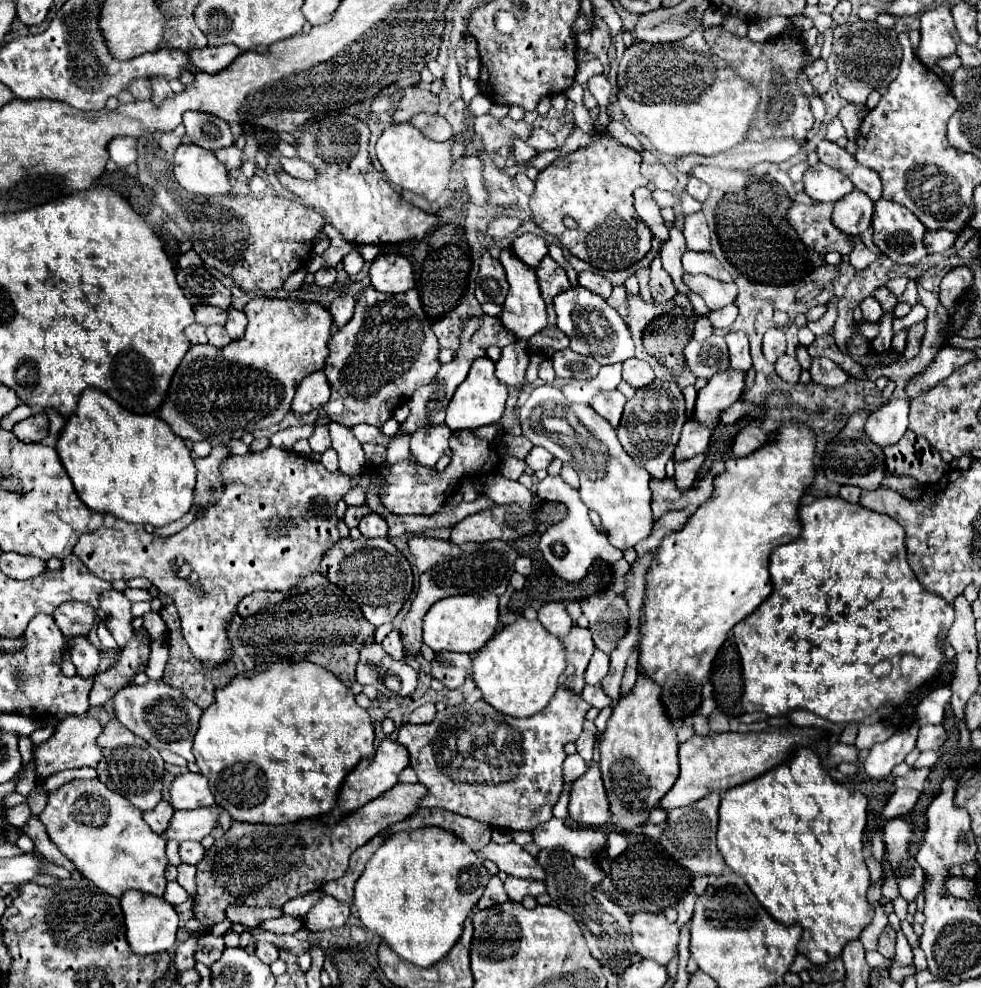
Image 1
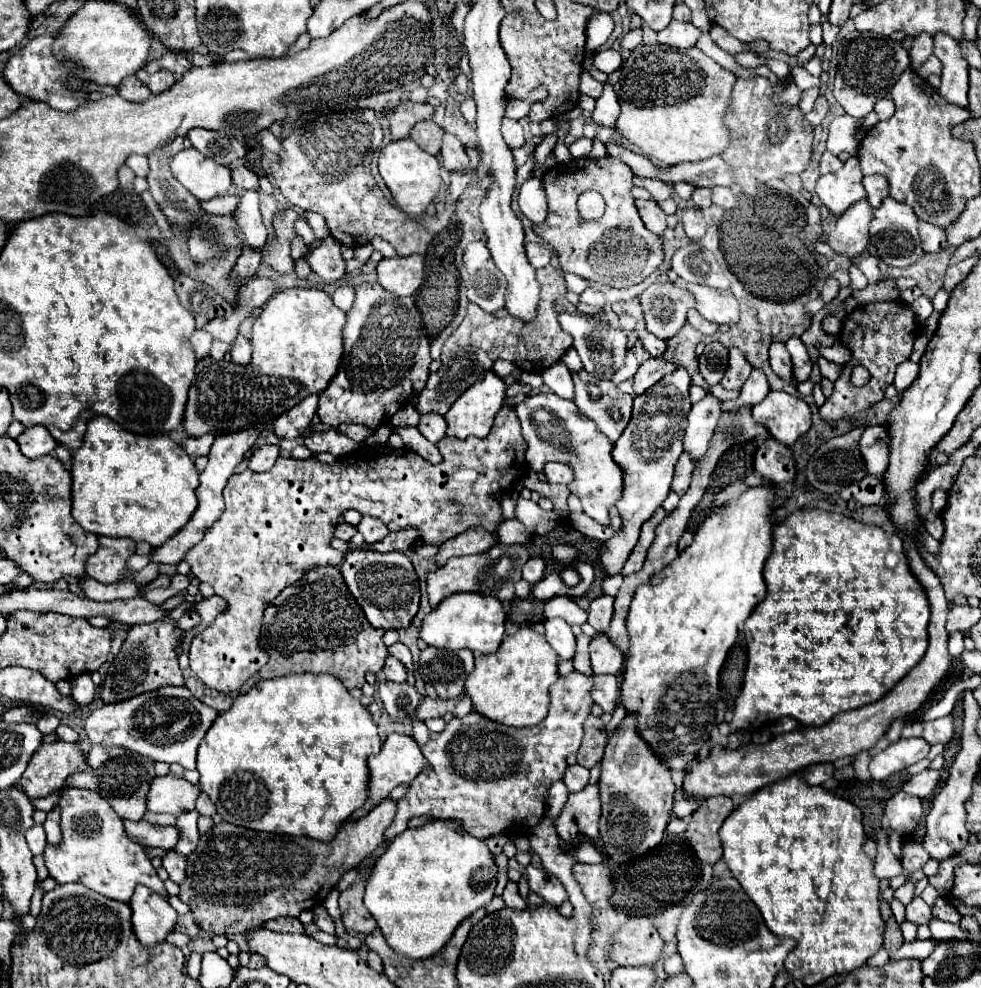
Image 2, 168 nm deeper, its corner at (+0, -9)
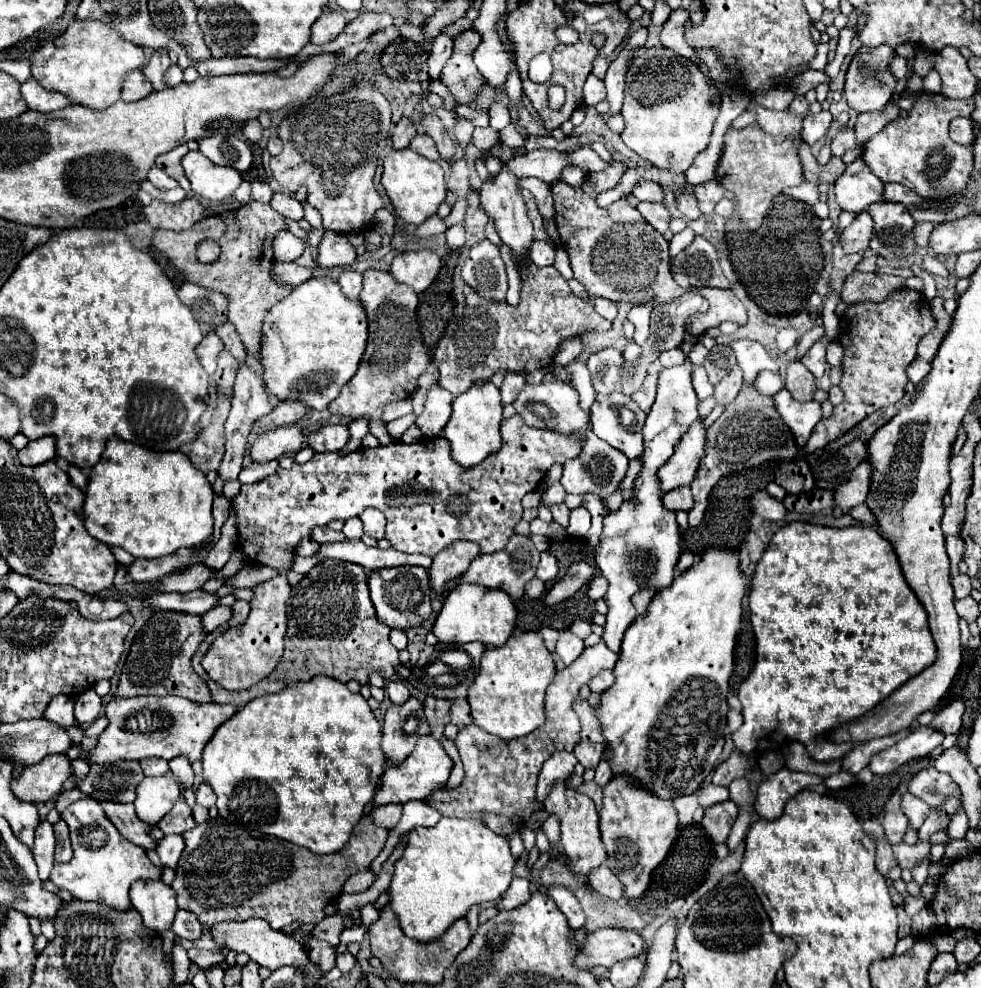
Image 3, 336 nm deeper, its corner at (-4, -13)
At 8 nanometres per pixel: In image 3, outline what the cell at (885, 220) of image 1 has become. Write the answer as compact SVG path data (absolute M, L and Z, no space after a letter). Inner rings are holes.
M875 202L867 208L875 222L871 250L883 258L907 258L915 250L913 226L909 210L897 202Z

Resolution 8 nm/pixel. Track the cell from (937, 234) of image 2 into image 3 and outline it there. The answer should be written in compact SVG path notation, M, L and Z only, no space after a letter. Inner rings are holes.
M917 222L913 228L913 236L915 236L915 244L917 246L927 246L927 238L931 234L931 230L935 228L935 222Z

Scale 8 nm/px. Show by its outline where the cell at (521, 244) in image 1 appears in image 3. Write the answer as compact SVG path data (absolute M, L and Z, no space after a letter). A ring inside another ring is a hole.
M533 240L529 258L537 266L551 266L555 260L555 246L545 240Z

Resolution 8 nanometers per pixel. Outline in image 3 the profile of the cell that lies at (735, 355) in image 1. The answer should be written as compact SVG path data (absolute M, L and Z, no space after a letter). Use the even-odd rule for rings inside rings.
M735 366L735 368L715 386L715 400L717 400L717 404L723 404L723 406L725 406L725 404L733 402L735 396L739 394L741 384L743 384L743 376L741 376L739 366ZM735 386L739 386L739 388L735 388Z

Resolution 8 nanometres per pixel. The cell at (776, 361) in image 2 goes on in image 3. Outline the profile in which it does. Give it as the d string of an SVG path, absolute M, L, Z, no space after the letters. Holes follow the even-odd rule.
M793 362L787 368L787 380L785 380L785 388L791 392L791 396L799 402L809 402L813 400L813 394L817 390L815 386L815 376L801 364L801 362Z

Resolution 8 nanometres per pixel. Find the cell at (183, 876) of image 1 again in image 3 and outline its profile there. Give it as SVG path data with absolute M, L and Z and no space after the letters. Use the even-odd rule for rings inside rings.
M171 834L171 836L165 836L159 844L157 844L157 854L159 854L159 858L161 858L161 862L165 864L165 866L169 866L169 868L175 868L177 866L177 860L179 860L179 856L181 856L181 852L183 852L183 846L185 846L185 842L183 842L183 838L179 836L179 834Z

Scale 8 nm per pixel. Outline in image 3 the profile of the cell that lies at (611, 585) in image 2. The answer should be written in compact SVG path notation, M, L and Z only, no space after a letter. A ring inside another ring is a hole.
M595 576L591 582L589 582L589 596L593 598L593 600L599 600L599 598L603 598L605 596L605 592L607 592L607 580L603 578L603 576Z

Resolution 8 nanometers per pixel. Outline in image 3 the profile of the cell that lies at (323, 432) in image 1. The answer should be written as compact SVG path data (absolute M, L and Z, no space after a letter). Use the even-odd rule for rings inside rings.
M329 424L307 436L307 444L315 452L337 452L343 450L349 440L349 430L345 424Z

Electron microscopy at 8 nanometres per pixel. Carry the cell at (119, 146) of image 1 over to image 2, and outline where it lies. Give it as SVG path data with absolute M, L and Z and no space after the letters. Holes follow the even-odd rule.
M131 154L131 156L125 160L125 164L127 164L137 176L147 176L149 166L147 166L147 158L145 158L145 156L135 156L135 154Z

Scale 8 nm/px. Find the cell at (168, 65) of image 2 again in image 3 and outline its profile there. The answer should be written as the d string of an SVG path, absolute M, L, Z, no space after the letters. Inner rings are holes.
M169 66L169 70L165 72L165 84L167 86L177 86L177 84L181 84L183 82L183 70L179 68L179 66Z

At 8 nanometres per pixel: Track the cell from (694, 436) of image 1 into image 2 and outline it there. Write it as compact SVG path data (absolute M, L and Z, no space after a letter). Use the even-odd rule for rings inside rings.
M683 452L677 466L675 466L675 476L673 476L673 482L671 482L671 490L675 490L677 494L685 494L689 482L691 482L691 474L695 470L695 464L697 460L691 458L691 454Z

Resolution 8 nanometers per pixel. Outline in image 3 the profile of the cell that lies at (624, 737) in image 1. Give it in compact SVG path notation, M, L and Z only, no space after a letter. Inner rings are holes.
M613 778L603 788L603 808L601 808L599 828L601 828L603 844L609 854L607 866L621 880L627 898L633 900L643 898L651 884L651 872L663 862L673 840L679 834L677 812L673 808L673 802L655 798L653 794L639 790L639 786L631 786L631 782L623 782L623 778Z

